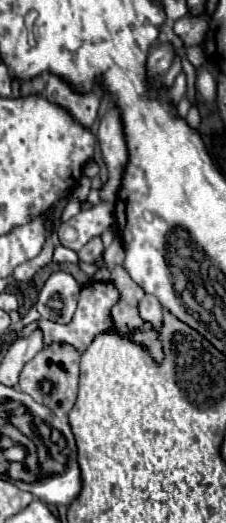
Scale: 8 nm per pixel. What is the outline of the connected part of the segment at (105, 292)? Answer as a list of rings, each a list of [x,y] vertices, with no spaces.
[[[90,283],[90,285],[82,287],[82,291],[80,291],[80,301],[78,301],[78,307],[76,307],[72,323],[62,325],[62,323],[56,323],[56,321],[40,319],[40,321],[24,327],[20,331],[20,337],[26,337],[26,333],[32,333],[36,327],[40,327],[46,333],[46,345],[44,347],[48,347],[54,341],[66,341],[66,343],[74,345],[78,351],[84,351],[98,333],[104,333],[104,331],[110,329],[110,325],[112,325],[110,323],[110,307],[118,301],[118,297],[120,297],[118,289],[112,283]]]

